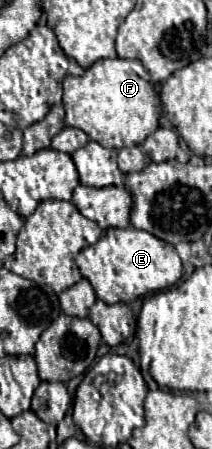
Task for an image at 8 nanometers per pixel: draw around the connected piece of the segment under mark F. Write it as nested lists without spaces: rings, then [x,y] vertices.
[[[99,59],[81,77],[67,75],[62,81],[62,103],[65,105],[65,125],[83,129],[89,139],[105,147],[135,147],[159,127],[159,95],[151,85],[147,70],[137,59]]]

